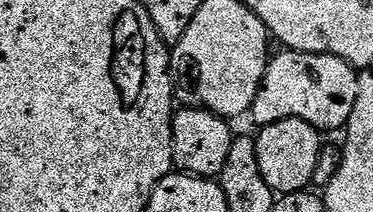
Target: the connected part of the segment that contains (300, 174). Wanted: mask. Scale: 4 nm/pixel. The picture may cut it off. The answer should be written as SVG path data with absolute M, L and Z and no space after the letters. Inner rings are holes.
M287 118L263 127L259 133L255 135L258 168L262 168L262 180L266 180L273 195L307 191L312 186L314 168L318 168L318 156L322 149L321 131L306 124L306 120Z

